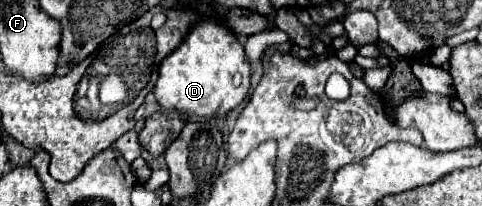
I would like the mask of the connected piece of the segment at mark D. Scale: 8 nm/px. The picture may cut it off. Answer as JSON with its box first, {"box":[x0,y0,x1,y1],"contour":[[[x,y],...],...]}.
{"box":[153,20,251,116],"contour":[[[201,20],[191,26],[177,50],[163,58],[153,92],[157,102],[167,110],[177,108],[187,116],[225,116],[245,100],[249,78],[251,66],[237,36],[223,24]]]}

